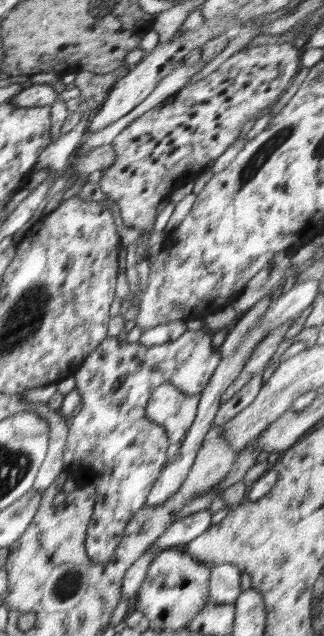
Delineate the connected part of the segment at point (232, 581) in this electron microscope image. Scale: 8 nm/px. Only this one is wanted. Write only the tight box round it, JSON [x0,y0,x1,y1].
[208,563,241,604]

